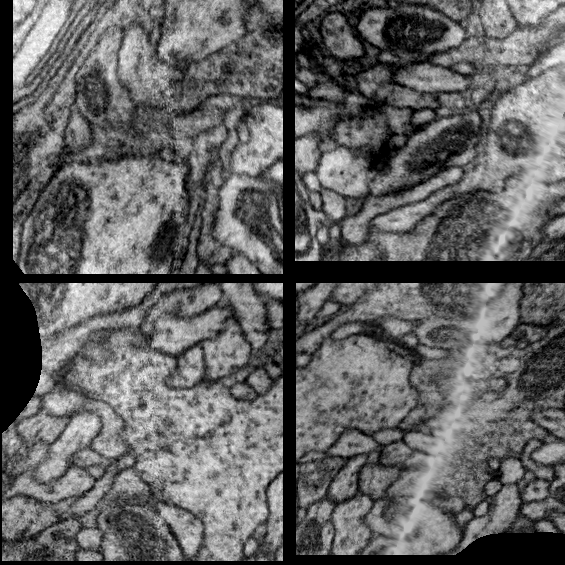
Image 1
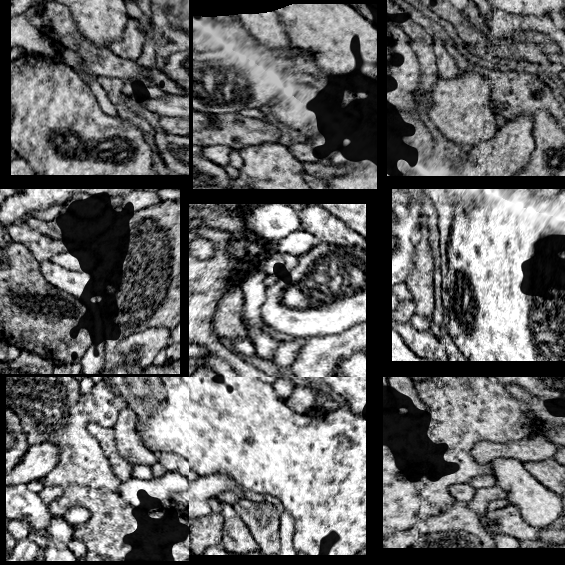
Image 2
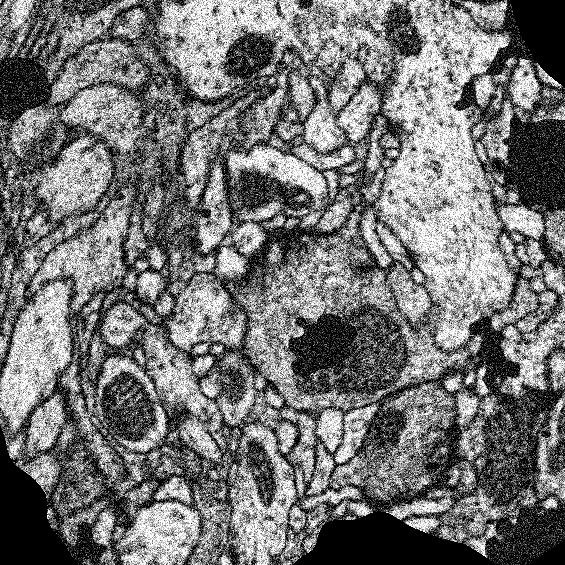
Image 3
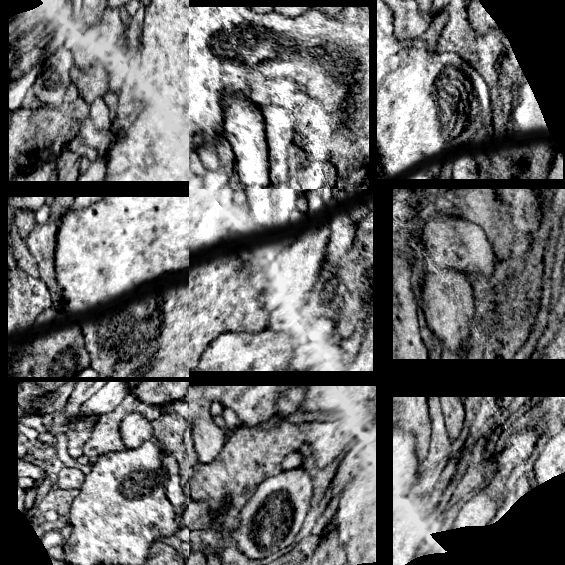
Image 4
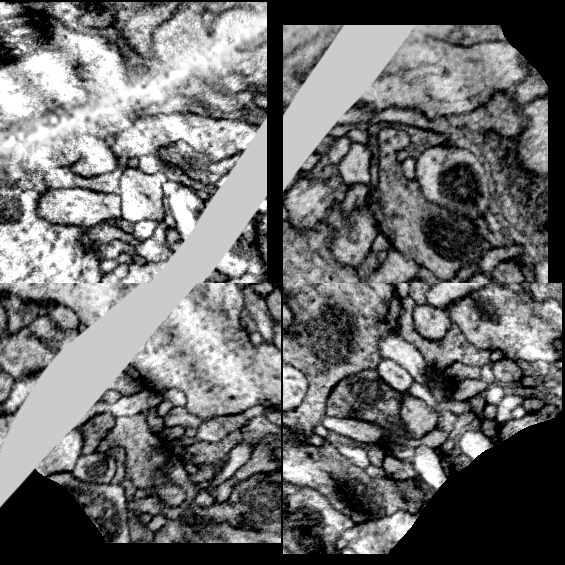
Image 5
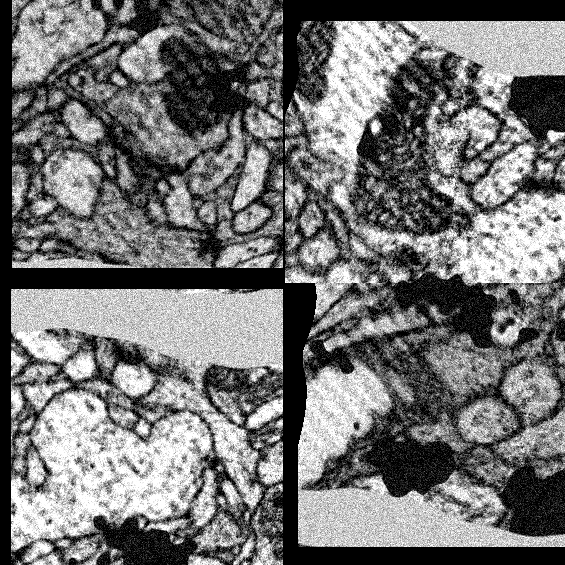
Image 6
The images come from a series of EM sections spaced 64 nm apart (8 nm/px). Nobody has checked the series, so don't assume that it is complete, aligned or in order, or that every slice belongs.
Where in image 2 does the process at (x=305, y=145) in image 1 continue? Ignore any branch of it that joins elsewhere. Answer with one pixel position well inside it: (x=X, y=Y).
(x=319, y=223)

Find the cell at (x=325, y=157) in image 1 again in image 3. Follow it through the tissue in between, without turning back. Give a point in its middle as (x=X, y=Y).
(x=231, y=266)

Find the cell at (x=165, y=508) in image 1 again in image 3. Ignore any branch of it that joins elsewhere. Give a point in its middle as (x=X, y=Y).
(x=490, y=17)

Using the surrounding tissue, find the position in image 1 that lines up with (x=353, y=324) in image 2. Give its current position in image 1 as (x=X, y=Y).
(x=255, y=268)

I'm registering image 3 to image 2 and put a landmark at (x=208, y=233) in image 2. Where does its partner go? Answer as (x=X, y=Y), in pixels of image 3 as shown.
(x=273, y=321)

